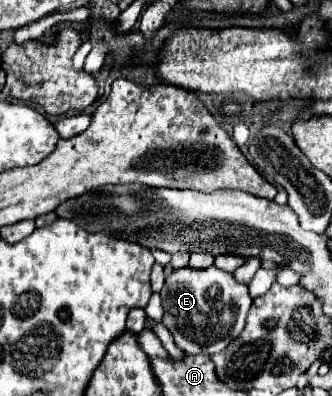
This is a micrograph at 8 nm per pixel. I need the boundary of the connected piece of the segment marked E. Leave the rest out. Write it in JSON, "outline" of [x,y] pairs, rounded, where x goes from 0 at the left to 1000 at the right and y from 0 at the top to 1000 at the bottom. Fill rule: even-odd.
{"outline":[[[636,672],[623,682],[575,682],[575,677],[527,682],[515,697],[497,702],[497,722],[485,732],[485,758],[491,758],[491,783],[497,783],[491,818],[527,848],[527,869],[563,894],[630,894],[630,899],[678,884],[690,874],[690,864],[726,843],[726,833],[738,828],[744,788],[756,778],[756,753],[750,753],[744,722],[720,717],[702,702],[702,692],[660,682],[648,672]]]}

